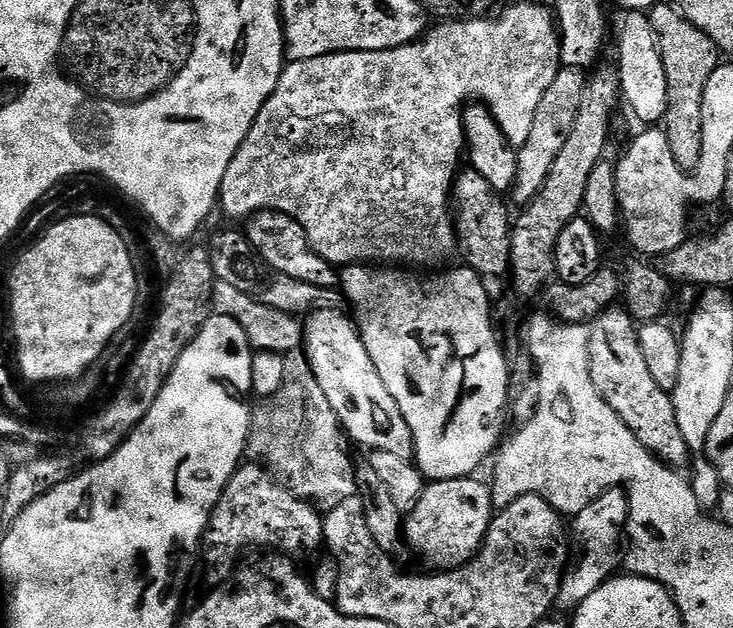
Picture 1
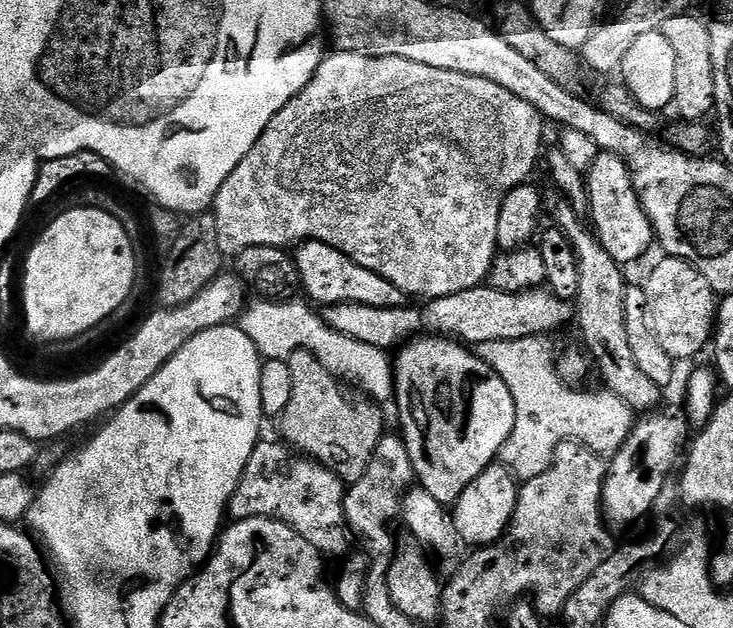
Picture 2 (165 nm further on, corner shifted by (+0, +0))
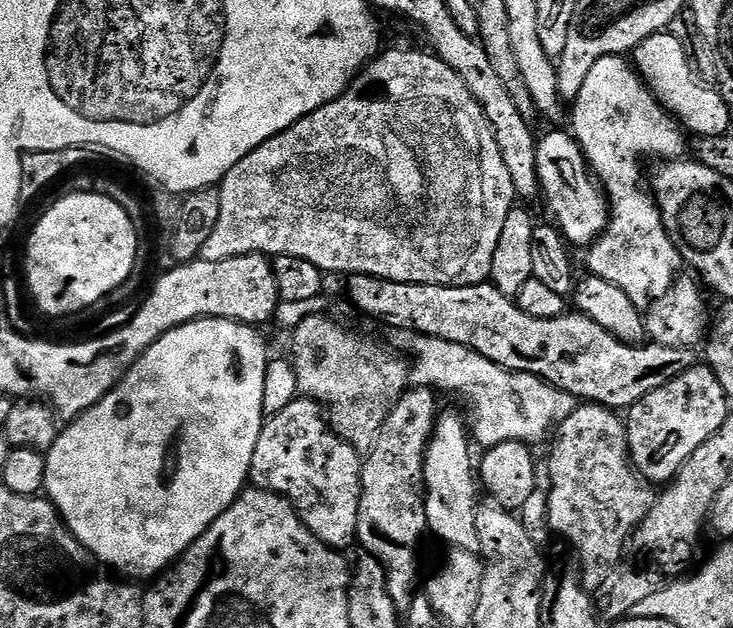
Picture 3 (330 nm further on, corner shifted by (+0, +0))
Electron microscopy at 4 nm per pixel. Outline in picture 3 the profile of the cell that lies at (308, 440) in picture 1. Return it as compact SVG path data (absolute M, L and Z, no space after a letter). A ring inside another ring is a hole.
M328 314L308 316L291 333L292 353L290 359L298 374L299 395L309 400L315 400L324 409L332 430L337 432L347 444L361 454L372 451L378 442L378 434L390 418L390 410L398 406L398 402L410 387L410 364L399 351L379 344L370 337L360 337L358 333L343 328L336 320L331 320Z

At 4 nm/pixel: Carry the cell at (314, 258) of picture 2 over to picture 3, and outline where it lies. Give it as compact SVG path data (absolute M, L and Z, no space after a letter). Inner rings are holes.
M366 274L349 275L347 280L348 296L362 315L373 316L374 319L389 324L392 330L433 336L446 342L454 342L458 346L466 346L506 370L538 376L581 401L600 404L603 408L627 410L642 398L646 398L646 394L658 390L658 386L666 386L666 382L678 378L678 374L695 368L698 364L694 354L696 352L692 348L675 348L653 342L627 344L614 338L614 334L602 330L598 322L583 314L565 314L558 318L530 318L530 314L522 314L513 297L502 294L490 282L455 288L441 284L407 284L380 280Z

